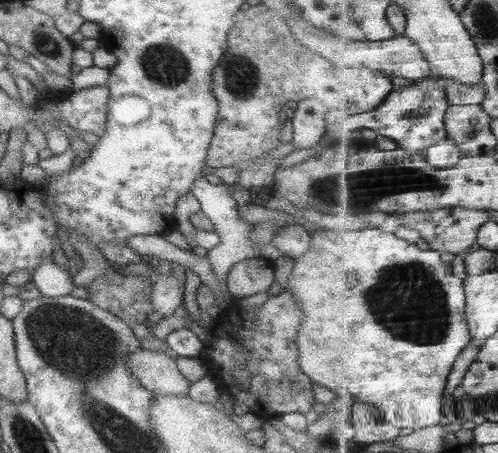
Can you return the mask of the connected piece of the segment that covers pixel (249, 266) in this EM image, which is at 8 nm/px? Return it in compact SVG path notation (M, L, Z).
M259 257L237 262L227 274L227 292L235 298L267 291L274 282L272 263Z

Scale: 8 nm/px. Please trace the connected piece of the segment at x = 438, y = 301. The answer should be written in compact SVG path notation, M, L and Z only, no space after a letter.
M366 228L355 231L333 231L315 229L310 236L308 250L297 257L286 281L286 289L293 294L299 304L303 317L297 329L295 340L298 353L298 366L303 374L309 377L314 387L323 396L351 395L357 403L374 404L382 412L387 423L399 428L412 428L418 431L438 425L443 420L443 394L451 371L458 362L459 355L471 343L469 322L467 322L467 298L465 280L449 274L449 266L441 260L439 251L419 250L416 244L397 238L395 234L385 232L380 228Z

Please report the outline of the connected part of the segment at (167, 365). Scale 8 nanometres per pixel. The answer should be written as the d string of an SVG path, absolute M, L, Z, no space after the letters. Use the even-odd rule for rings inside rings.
M162 349L131 352L127 368L143 388L154 394L185 396L189 392L190 382L177 370L175 359Z

